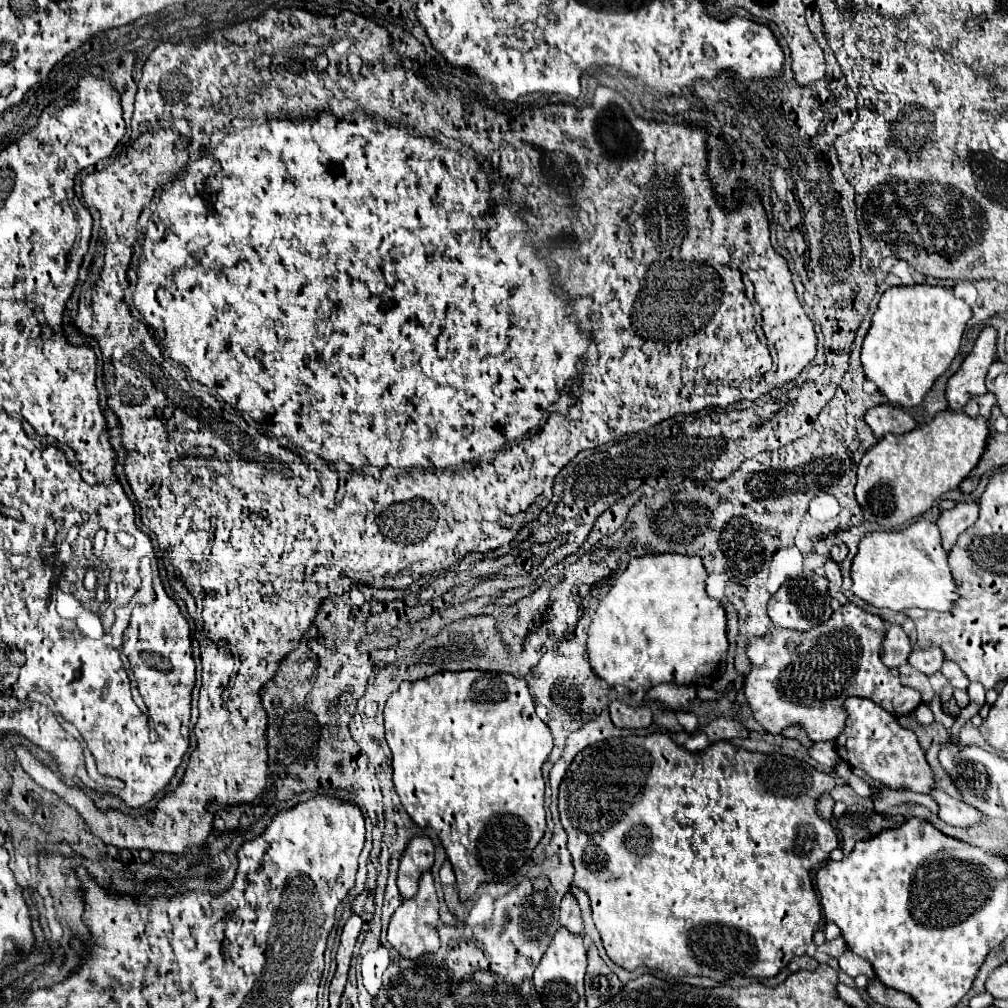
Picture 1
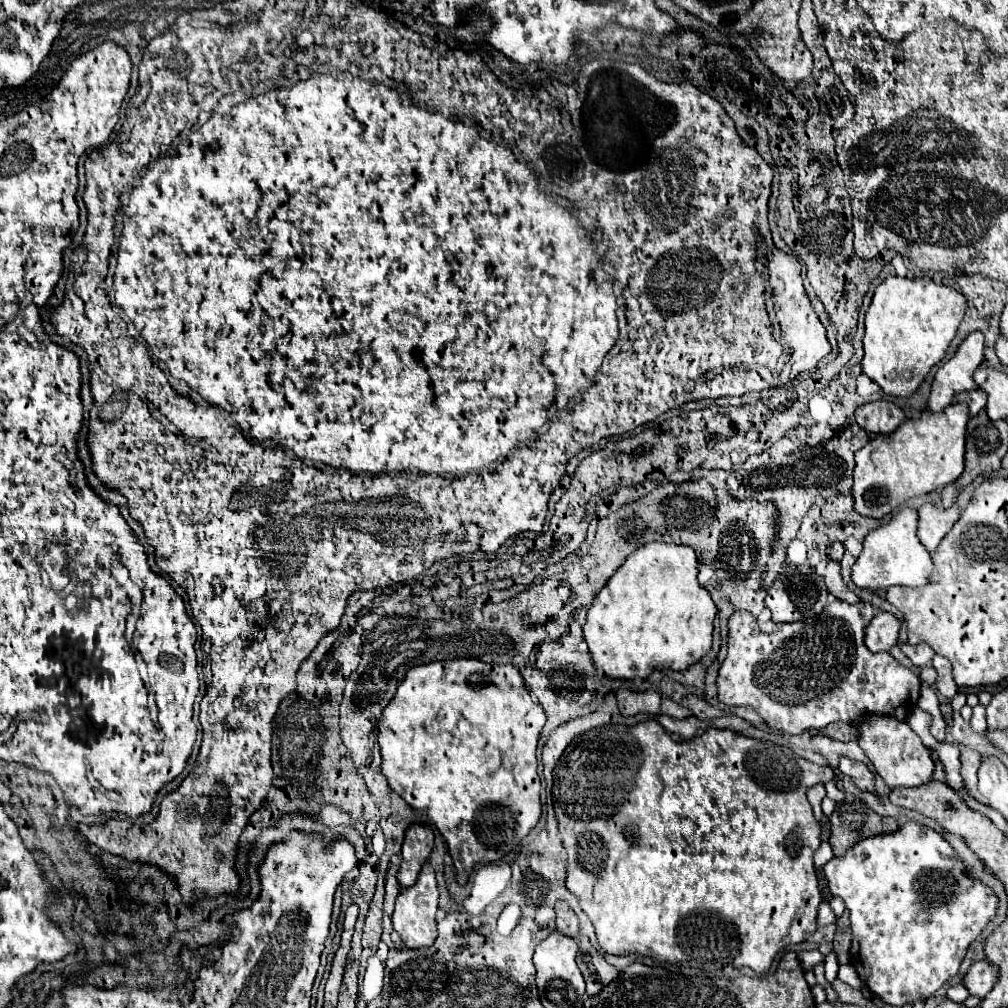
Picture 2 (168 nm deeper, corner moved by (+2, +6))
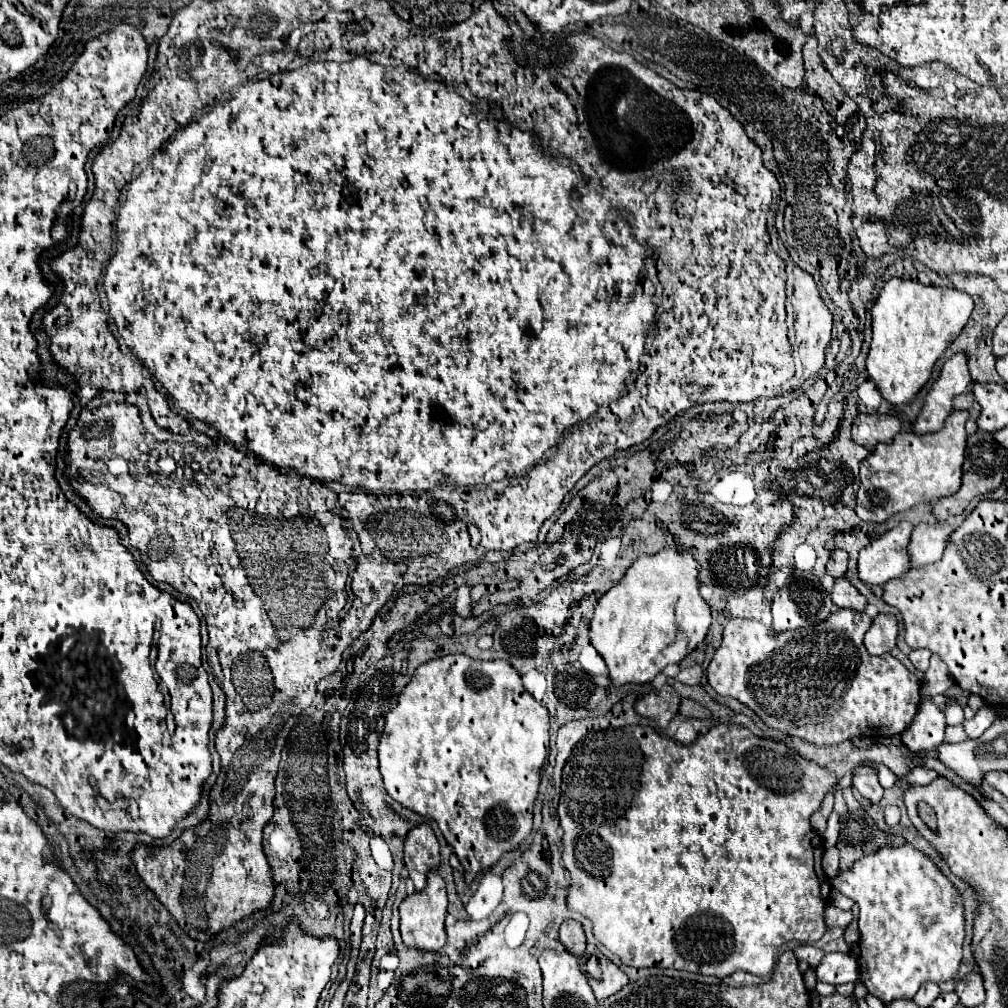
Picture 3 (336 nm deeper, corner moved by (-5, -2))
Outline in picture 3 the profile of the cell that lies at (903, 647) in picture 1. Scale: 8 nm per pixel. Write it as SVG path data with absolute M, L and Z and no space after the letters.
M877 614L871 628L865 634L865 648L869 654L885 654L895 648L897 638L897 618L893 614Z

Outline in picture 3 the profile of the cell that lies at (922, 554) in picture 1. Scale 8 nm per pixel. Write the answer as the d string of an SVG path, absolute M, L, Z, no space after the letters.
M903 520L865 546L859 552L859 578L867 584L885 584L891 578L901 578L909 570L905 546L911 530L913 526Z

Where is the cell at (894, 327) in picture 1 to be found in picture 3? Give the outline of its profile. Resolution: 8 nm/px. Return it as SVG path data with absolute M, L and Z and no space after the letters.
M889 278L885 282L871 310L873 342L867 356L867 374L887 402L899 406L915 398L927 384L939 356L961 334L971 310L973 298L949 286L923 286L917 280L903 278Z

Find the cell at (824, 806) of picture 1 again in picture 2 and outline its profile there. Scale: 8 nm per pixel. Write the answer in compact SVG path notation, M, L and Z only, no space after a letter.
M816 784L816 786L812 786L810 790L808 790L808 800L810 800L810 804L812 804L812 808L814 808L814 816L820 820L822 818L822 808L820 808L820 802L822 802L822 798L826 796L826 790L824 790L824 784Z

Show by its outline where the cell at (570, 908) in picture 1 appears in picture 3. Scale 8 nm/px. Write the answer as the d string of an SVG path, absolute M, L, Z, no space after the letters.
M563 922L561 932L559 932L559 940L565 946L565 950L569 950L575 956L581 956L585 950L585 934L579 922Z

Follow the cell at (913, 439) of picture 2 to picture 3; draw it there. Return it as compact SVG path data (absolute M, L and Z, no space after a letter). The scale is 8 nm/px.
M953 410L945 426L933 434L901 432L891 444L879 444L861 462L861 484L857 490L855 512L865 522L885 522L919 502L931 502L955 494L961 486L961 466L965 456L965 422L969 412Z

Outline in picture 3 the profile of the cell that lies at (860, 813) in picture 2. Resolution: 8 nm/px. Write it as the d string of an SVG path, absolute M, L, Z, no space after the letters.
M853 810L841 816L841 834L837 848L841 852L841 870L849 870L861 856L877 852L883 846L899 846L905 840L879 830L863 810Z

